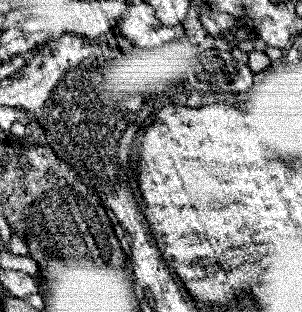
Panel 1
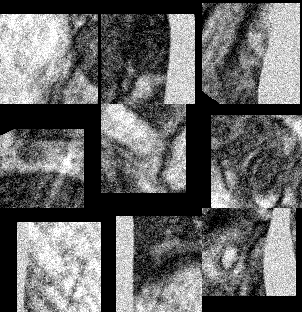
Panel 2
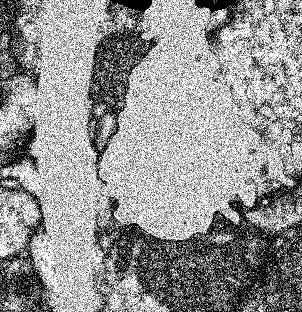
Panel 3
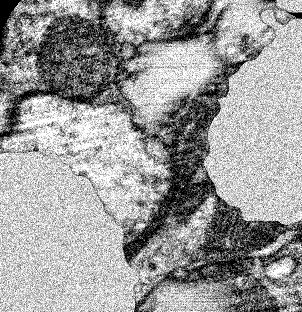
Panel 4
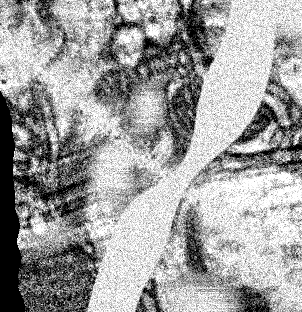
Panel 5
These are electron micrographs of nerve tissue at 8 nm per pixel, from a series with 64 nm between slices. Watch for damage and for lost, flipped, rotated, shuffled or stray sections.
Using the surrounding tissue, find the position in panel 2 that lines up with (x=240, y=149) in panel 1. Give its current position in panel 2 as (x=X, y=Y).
(x=23, y=36)

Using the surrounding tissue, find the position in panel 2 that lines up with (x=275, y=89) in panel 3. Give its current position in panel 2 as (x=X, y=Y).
(x=81, y=302)

